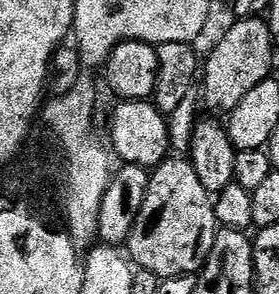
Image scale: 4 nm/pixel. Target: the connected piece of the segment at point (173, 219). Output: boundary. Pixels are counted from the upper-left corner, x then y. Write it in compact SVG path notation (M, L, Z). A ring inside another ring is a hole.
M167 158L149 173L142 203L130 225L128 256L141 271L159 278L194 274L209 258L219 231L212 194L196 178L189 159Z

